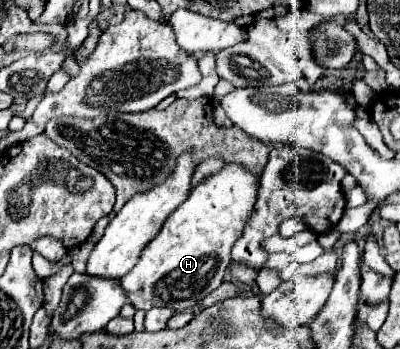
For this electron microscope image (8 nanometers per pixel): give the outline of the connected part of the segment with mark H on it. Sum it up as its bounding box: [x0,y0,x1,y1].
[120,165,258,313]

